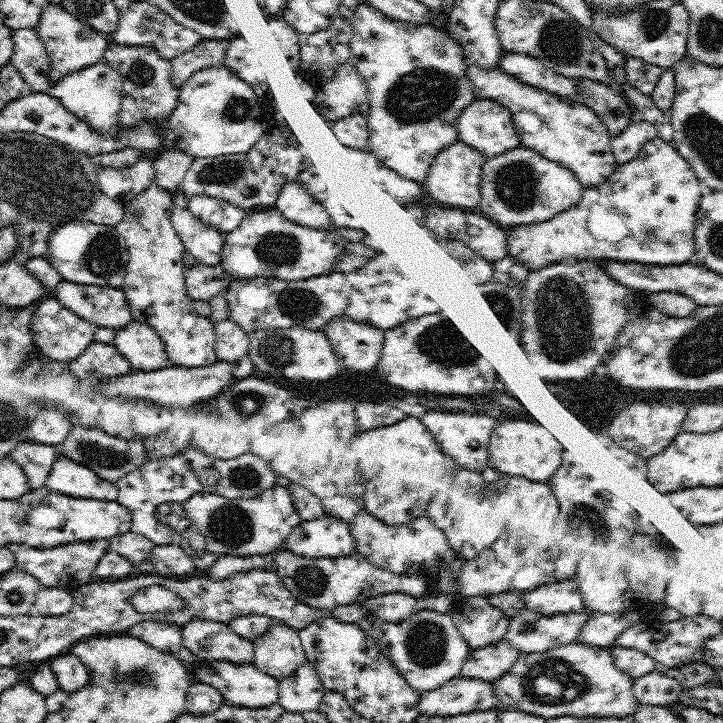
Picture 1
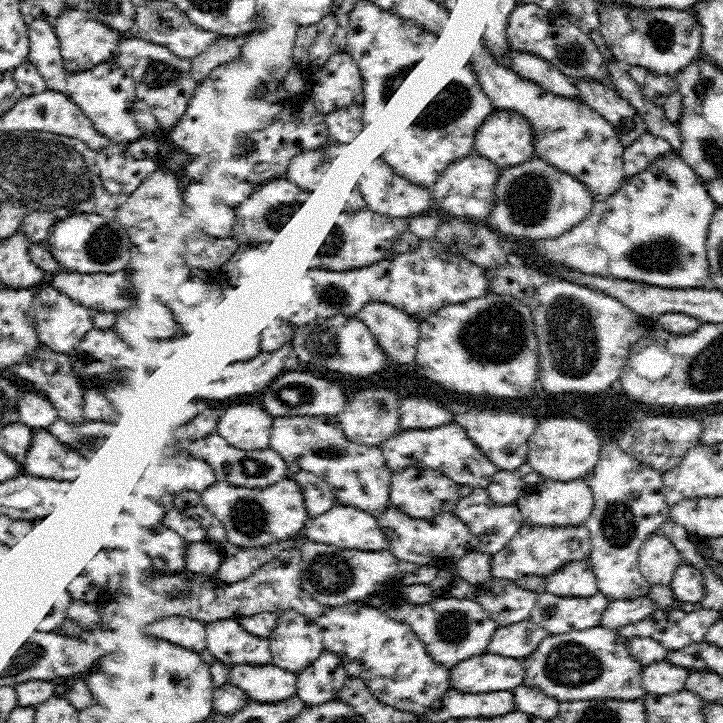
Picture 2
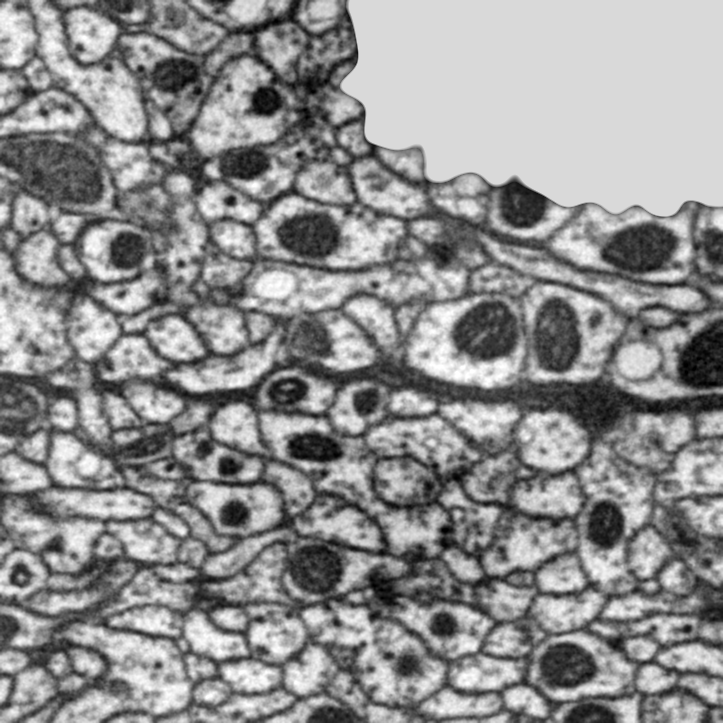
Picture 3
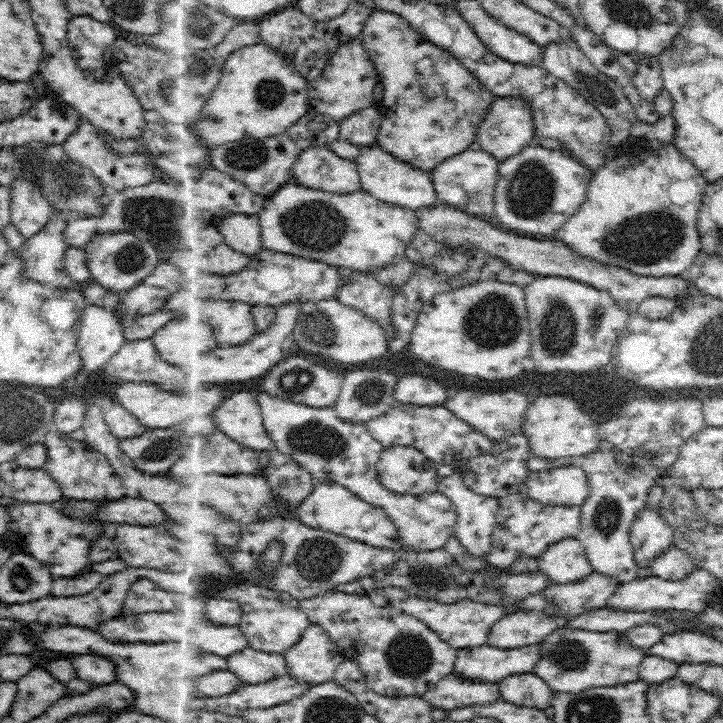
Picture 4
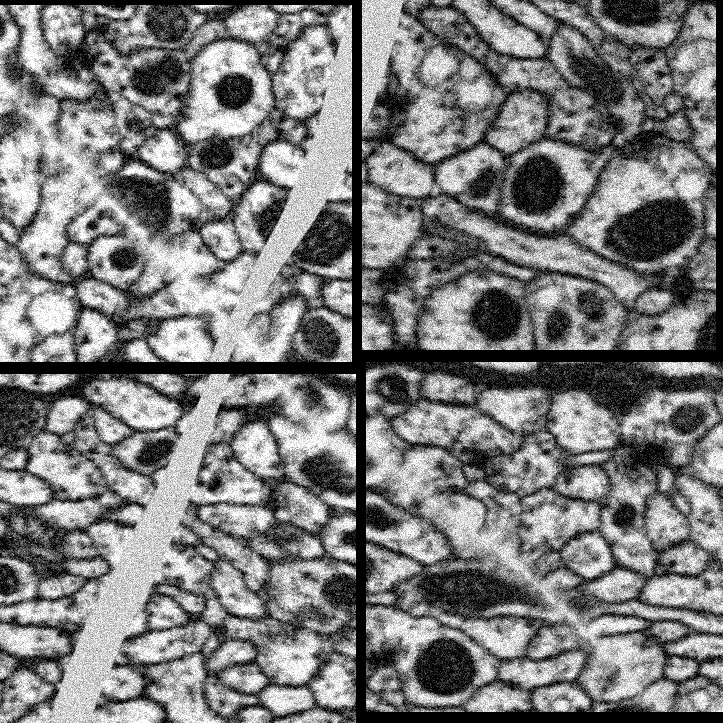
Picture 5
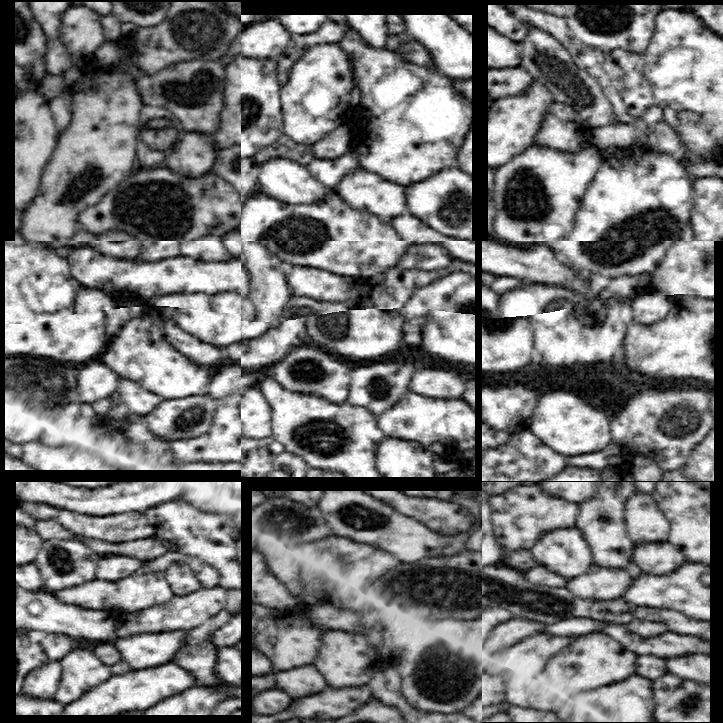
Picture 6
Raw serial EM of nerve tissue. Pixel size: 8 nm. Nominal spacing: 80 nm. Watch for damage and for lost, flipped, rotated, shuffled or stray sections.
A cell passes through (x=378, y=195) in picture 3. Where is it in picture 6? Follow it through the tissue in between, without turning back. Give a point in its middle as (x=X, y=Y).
(x=361, y=190)

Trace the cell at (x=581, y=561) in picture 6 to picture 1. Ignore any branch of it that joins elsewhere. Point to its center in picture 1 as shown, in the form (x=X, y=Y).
(x=559, y=598)

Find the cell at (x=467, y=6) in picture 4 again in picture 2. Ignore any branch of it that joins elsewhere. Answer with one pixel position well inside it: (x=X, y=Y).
(x=533, y=68)

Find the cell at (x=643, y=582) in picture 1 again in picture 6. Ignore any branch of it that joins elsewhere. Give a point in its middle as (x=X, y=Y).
(x=646, y=523)

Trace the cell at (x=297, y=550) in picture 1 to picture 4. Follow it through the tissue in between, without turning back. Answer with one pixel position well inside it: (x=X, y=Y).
(x=331, y=507)

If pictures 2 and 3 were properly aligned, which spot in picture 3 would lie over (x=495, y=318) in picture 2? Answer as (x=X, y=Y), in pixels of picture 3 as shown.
(x=482, y=317)

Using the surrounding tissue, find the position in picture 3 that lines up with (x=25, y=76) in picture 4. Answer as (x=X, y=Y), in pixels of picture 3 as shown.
(x=25, y=68)

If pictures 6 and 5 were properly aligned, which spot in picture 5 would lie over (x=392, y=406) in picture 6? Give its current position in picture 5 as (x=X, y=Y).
(x=413, y=409)

